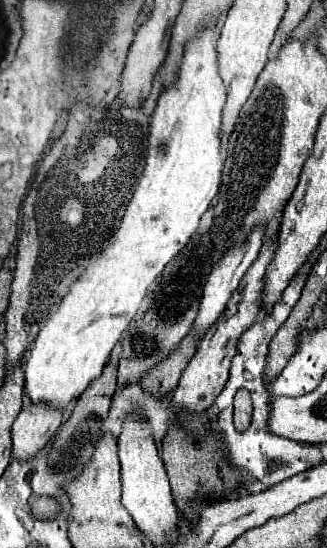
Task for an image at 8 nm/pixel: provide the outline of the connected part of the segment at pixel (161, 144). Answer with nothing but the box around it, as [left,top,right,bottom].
[24,22,226,410]

